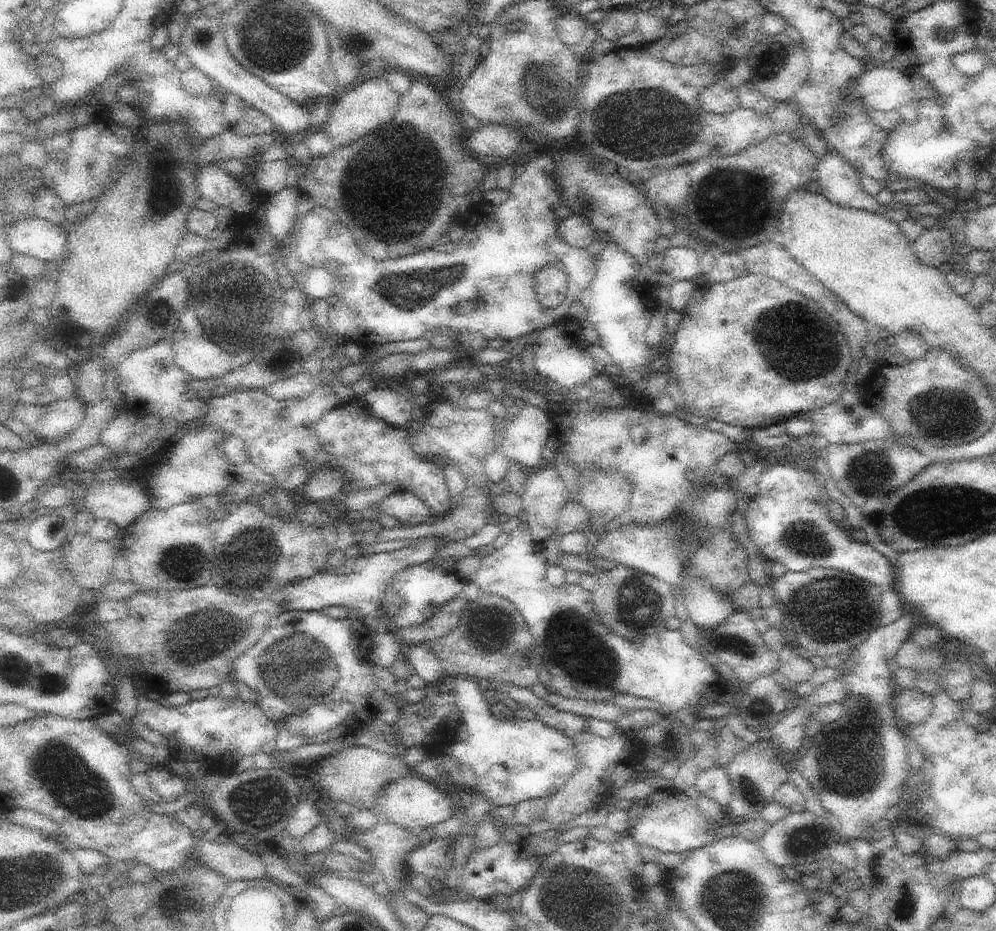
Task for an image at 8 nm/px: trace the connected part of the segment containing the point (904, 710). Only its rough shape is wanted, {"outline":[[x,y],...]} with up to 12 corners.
{"outline":[[918,687],[896,692],[894,708],[909,725],[924,724],[934,695]]}

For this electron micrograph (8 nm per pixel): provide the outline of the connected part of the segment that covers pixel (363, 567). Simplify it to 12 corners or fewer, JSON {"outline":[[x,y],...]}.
{"outline":[[447,537],[364,556],[283,590],[285,610],[357,608],[374,633],[386,583],[432,560]]}

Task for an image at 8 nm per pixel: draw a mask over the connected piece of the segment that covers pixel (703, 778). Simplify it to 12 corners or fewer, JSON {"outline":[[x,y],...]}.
{"outline":[[718,764],[698,775],[700,793],[728,808],[733,790]]}

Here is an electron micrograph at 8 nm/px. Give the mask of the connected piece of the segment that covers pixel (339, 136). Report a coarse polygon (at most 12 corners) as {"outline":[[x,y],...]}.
{"outline":[[386,77],[332,102],[323,129],[336,147],[389,123],[399,92]]}

